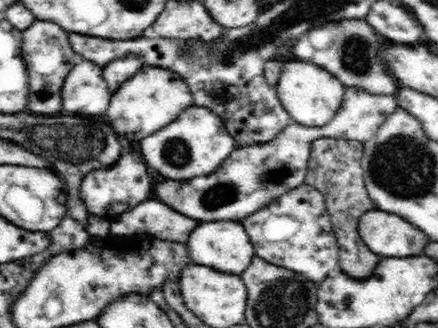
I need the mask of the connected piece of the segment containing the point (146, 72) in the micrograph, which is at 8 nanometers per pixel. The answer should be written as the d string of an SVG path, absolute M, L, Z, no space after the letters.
M144 64L144 67L132 79L128 79L126 83L120 86L118 91L113 92L104 117L110 119L110 125L114 127L117 135L124 135L130 141L140 141L140 139L144 139L144 137L148 137L148 135L152 135L163 127L168 126L169 123L180 117L186 109L194 105L193 93L187 81L181 75L161 67Z

